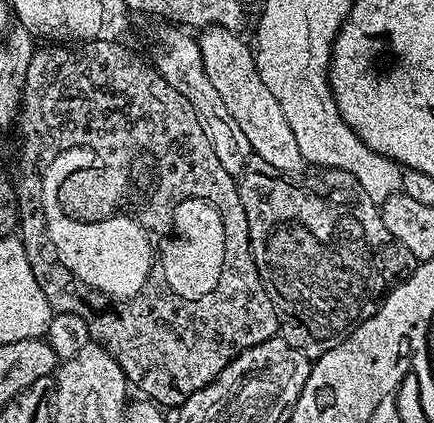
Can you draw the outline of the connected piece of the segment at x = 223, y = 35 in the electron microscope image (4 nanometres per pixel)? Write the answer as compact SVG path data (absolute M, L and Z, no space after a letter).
M205 27L198 32L201 61L205 65L205 73L209 73L209 82L217 88L217 94L221 96L221 101L225 101L241 133L245 133L255 159L265 161L273 165L273 169L284 173L304 170L301 148L293 138L293 129L289 129L289 121L285 121L285 113L277 97L269 93L265 81L261 81L261 73L257 73L254 50L249 43L247 47L241 36L224 27Z

